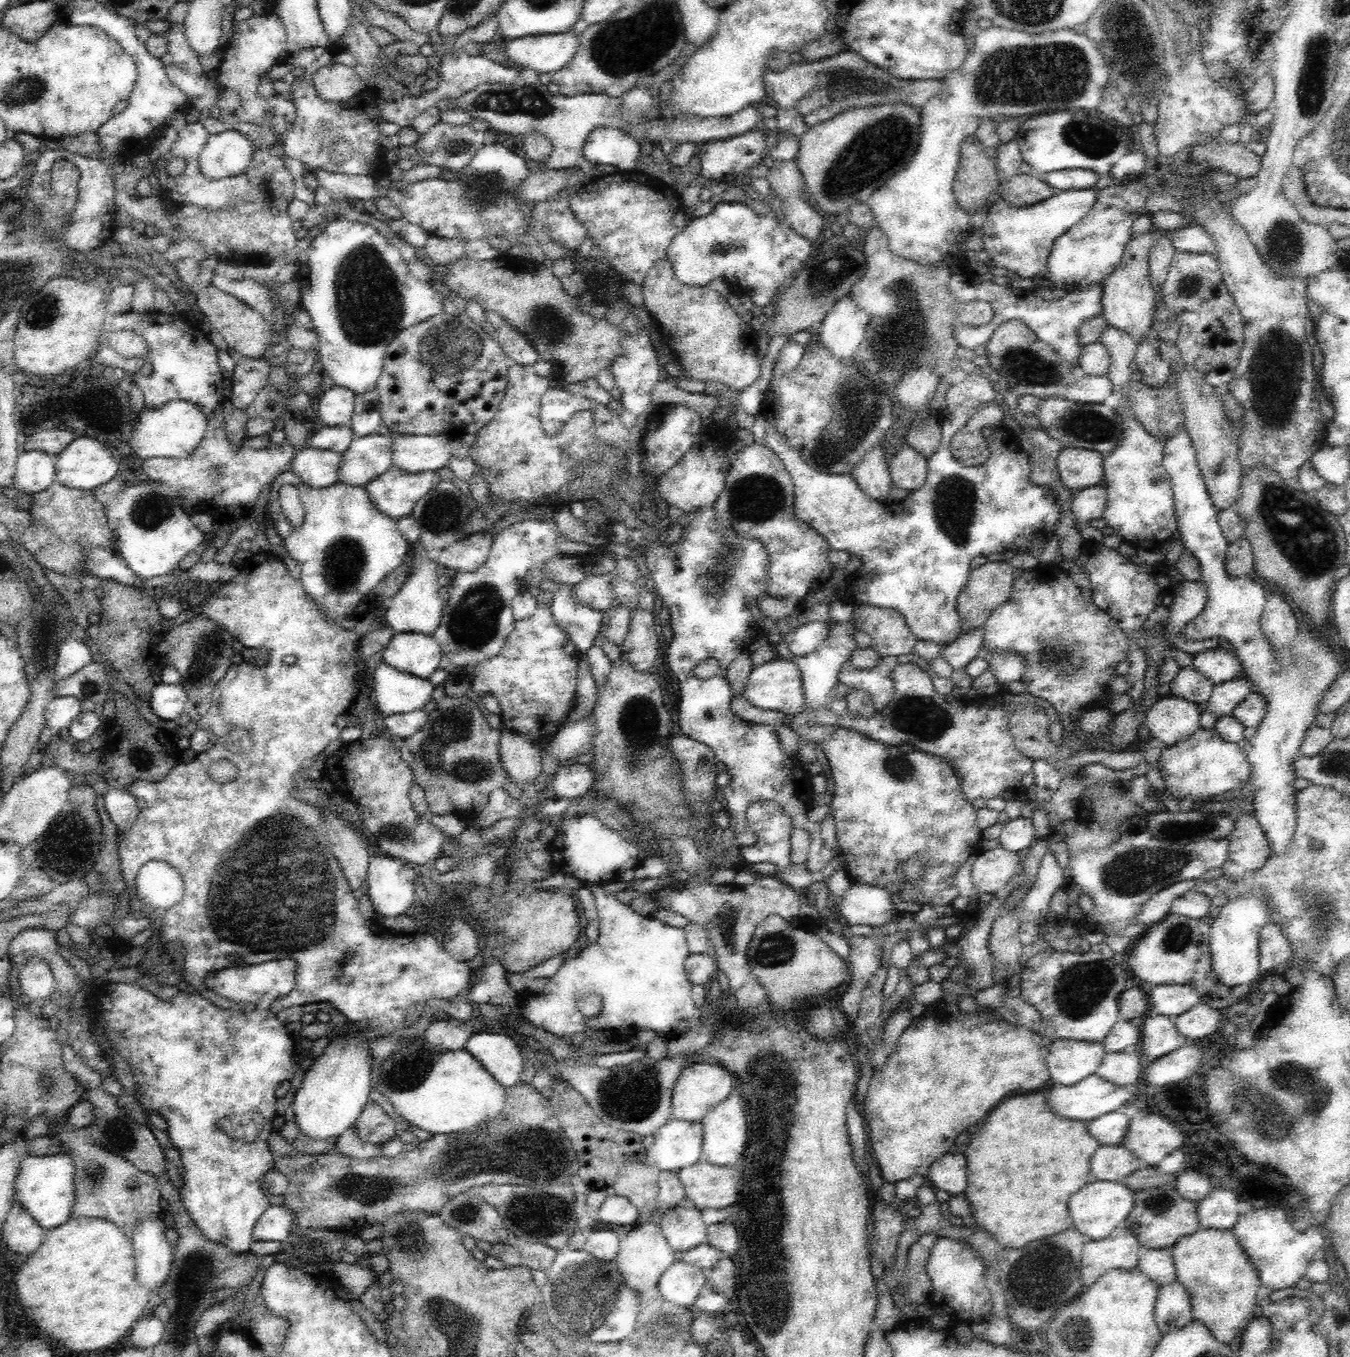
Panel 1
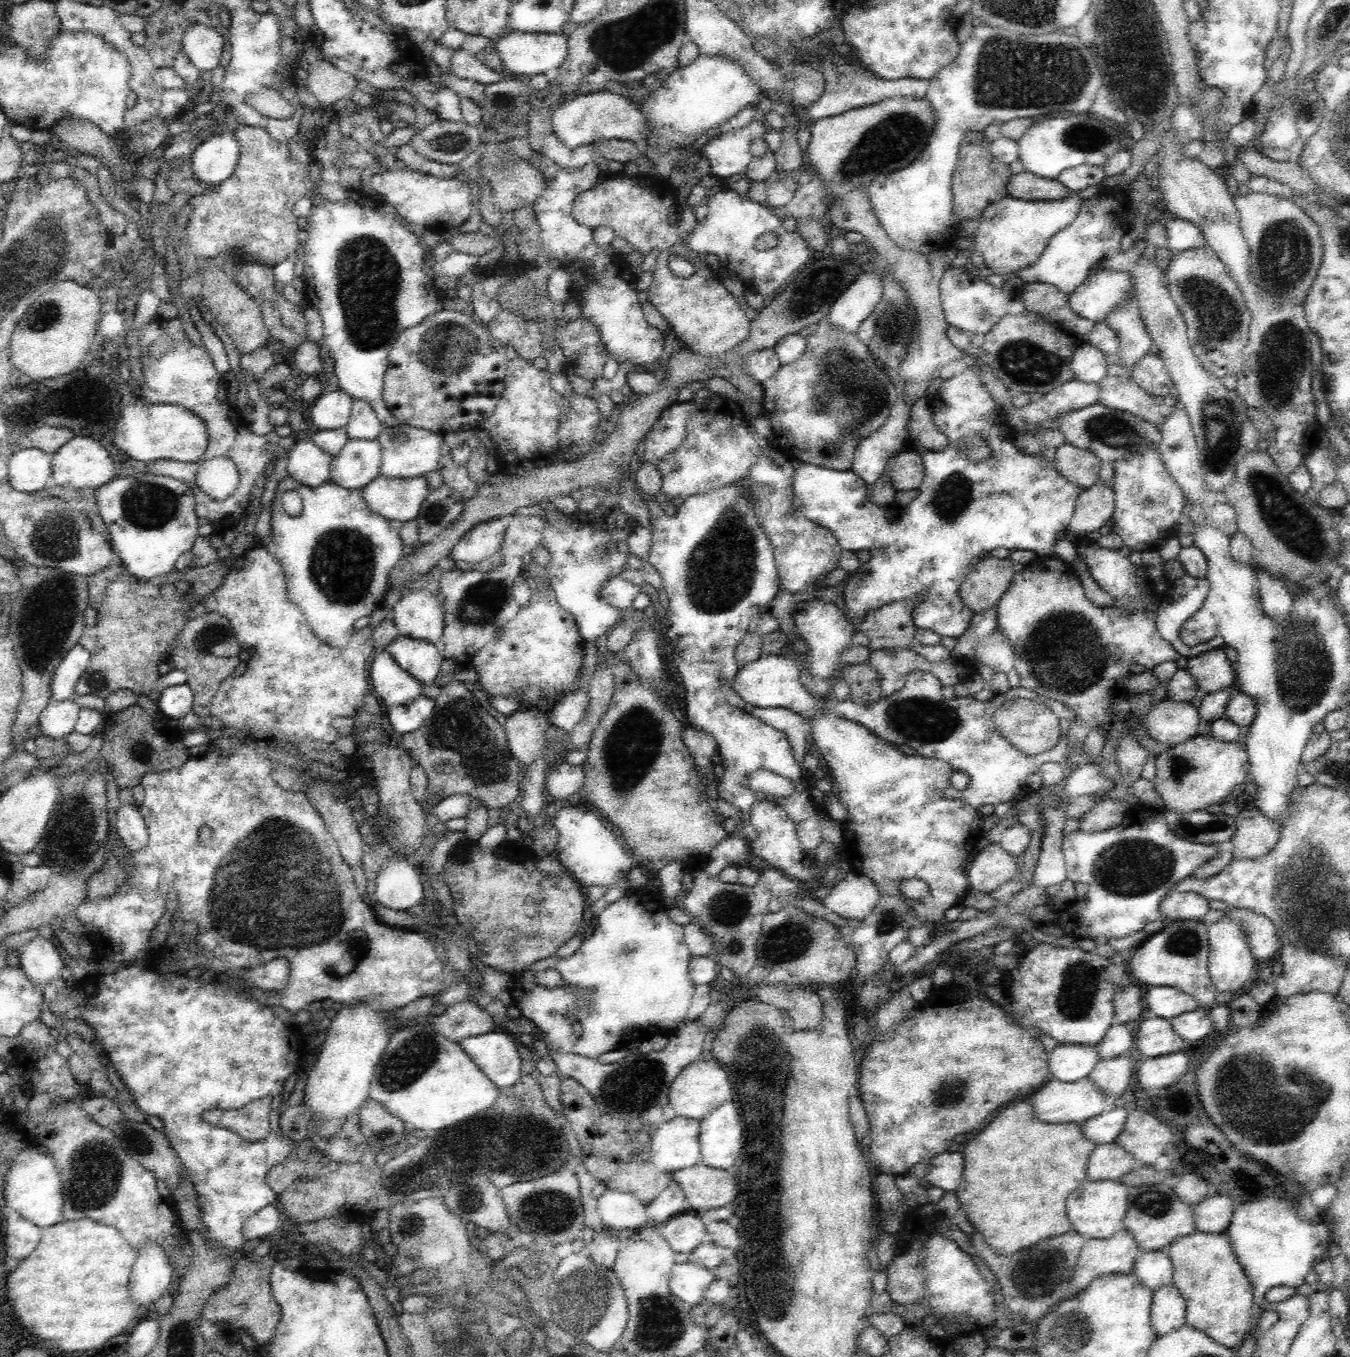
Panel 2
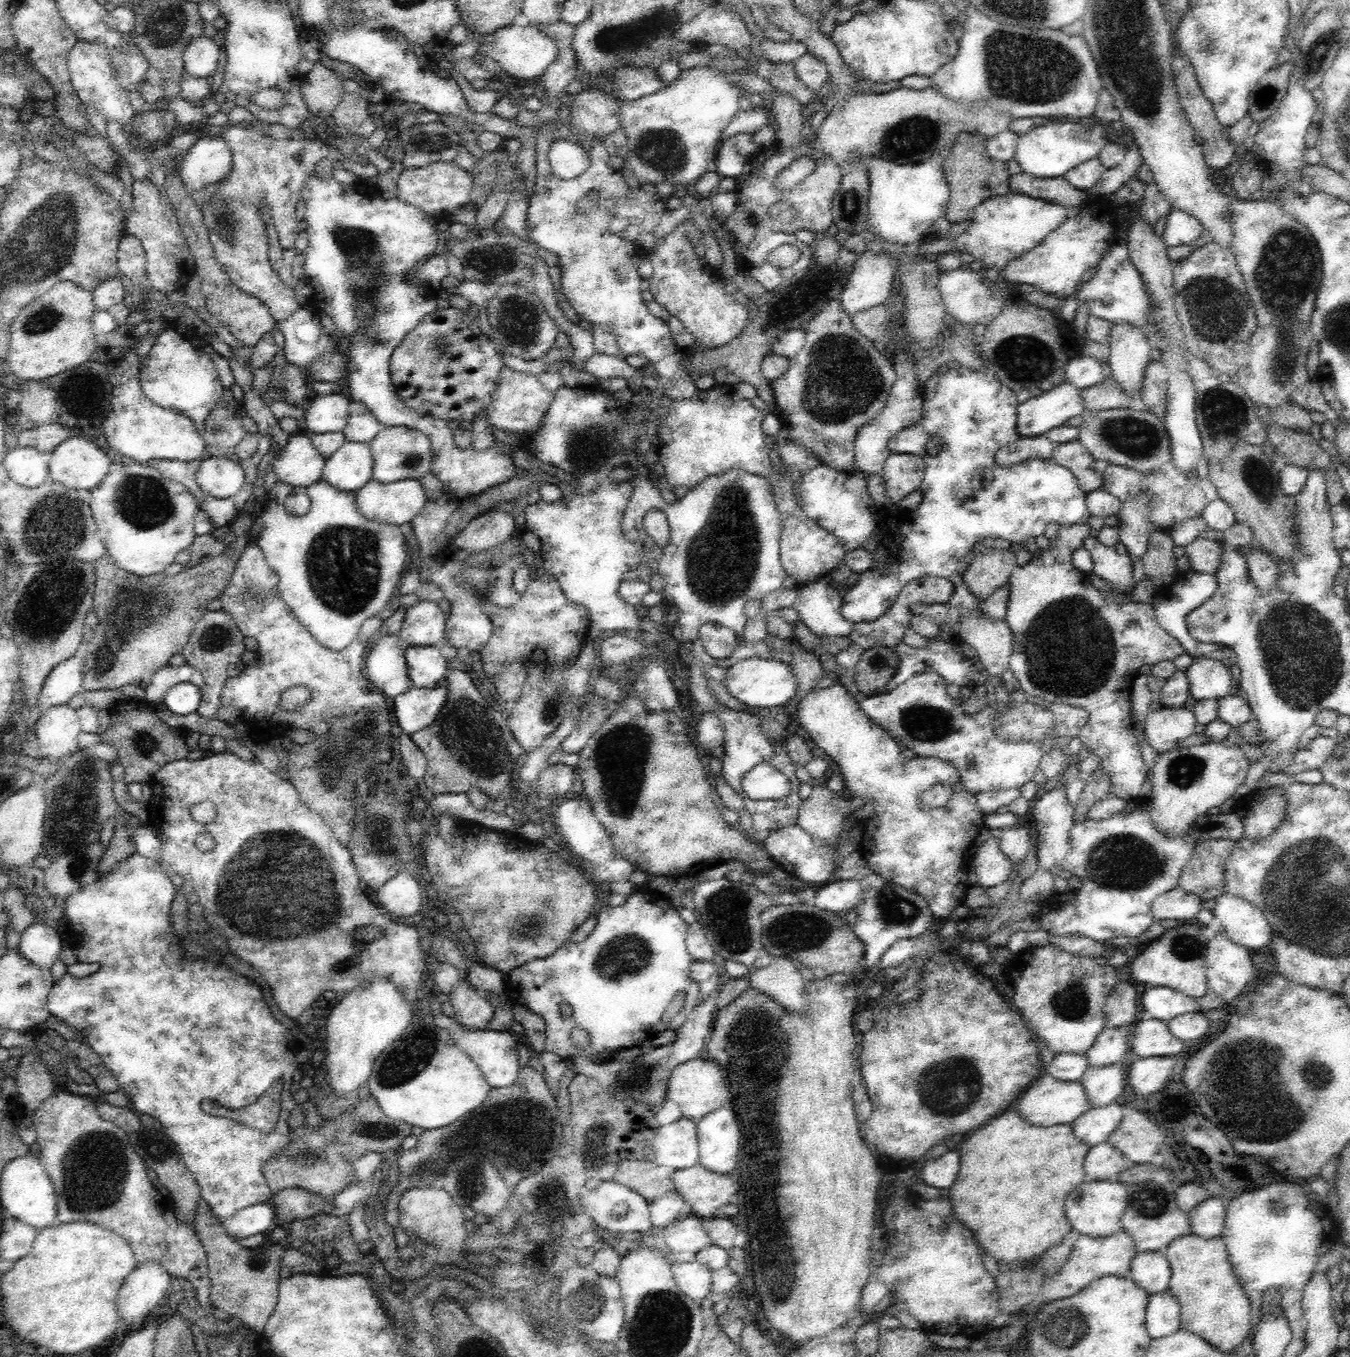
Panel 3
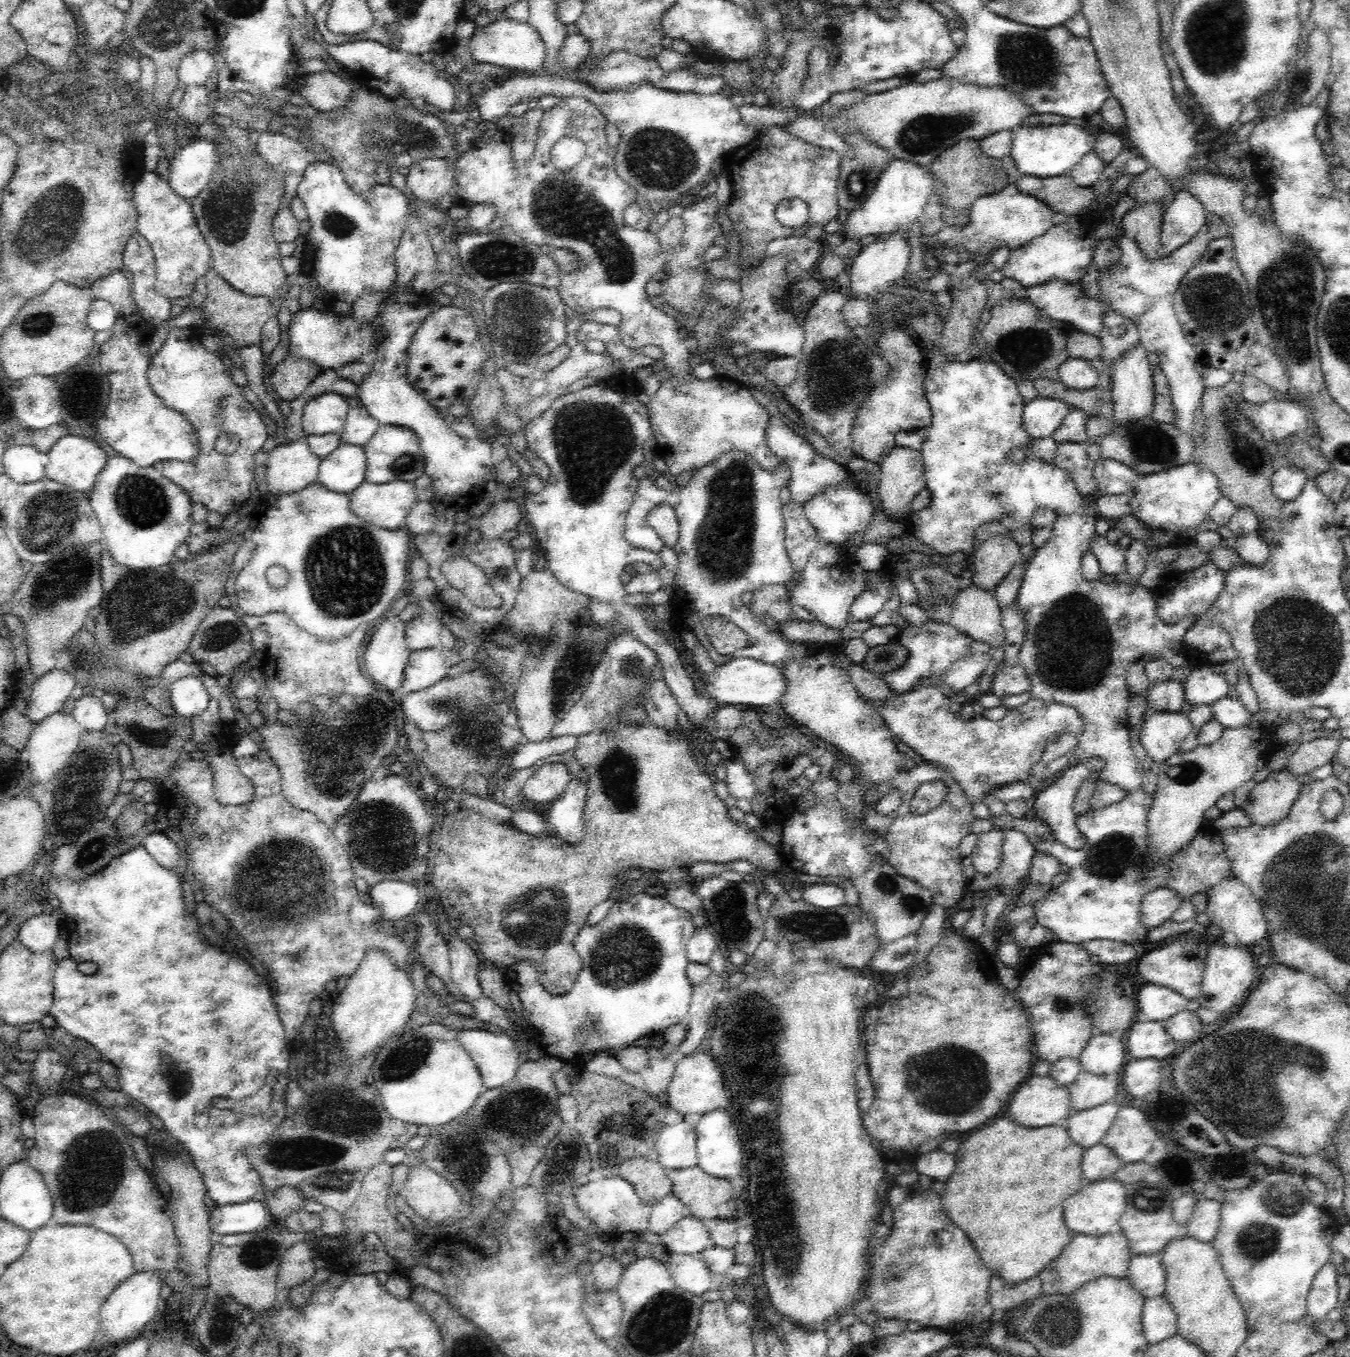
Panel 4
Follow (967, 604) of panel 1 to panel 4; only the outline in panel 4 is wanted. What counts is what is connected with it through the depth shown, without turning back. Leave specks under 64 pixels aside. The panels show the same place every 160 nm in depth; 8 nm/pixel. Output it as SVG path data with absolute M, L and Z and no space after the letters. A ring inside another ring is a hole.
M992 535L979 543L974 553L974 572L968 581L983 588L994 590L1009 570L1022 558L1020 545L1011 535Z

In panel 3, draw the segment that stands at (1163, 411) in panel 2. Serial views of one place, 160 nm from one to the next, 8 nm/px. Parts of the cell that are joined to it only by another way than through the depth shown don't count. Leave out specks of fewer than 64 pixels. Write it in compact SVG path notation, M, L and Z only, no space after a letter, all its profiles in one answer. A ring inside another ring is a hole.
M1111 375L1098 385L1082 389L1081 396L1085 411L1090 414L1116 408L1132 408L1135 400L1135 396L1125 392Z

